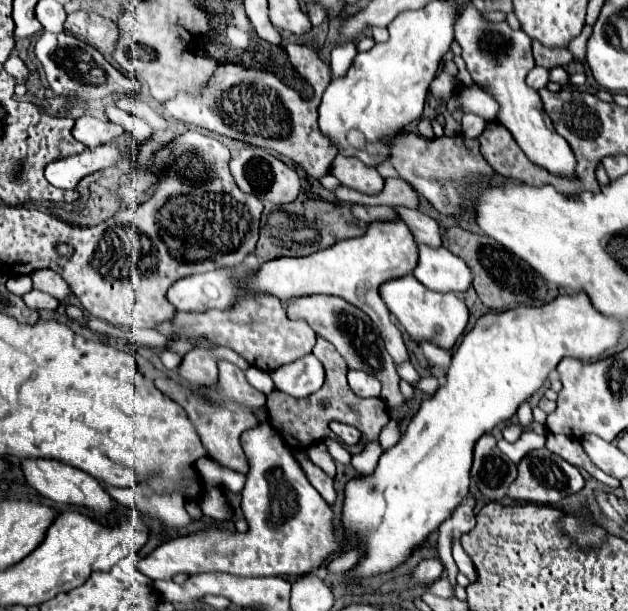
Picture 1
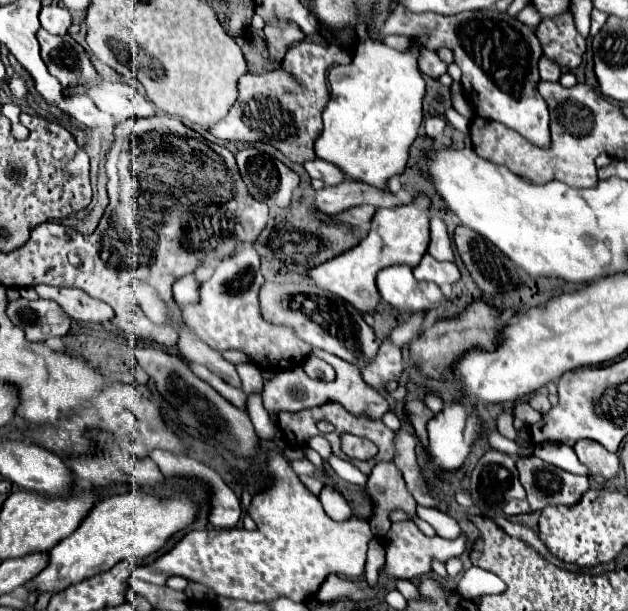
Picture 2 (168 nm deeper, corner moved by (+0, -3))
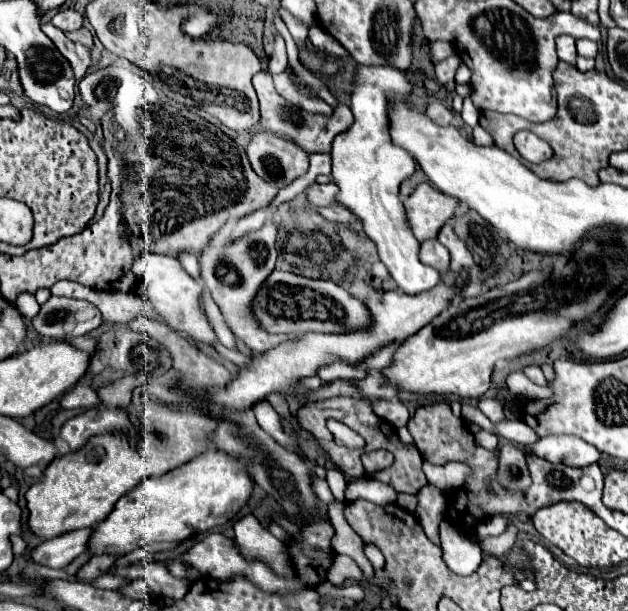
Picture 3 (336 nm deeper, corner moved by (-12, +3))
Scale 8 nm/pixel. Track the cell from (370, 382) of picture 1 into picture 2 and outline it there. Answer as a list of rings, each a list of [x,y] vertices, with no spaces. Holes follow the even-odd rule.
[[[317,350],[313,351],[313,356],[316,356],[325,362],[329,363],[337,372],[338,362],[338,376],[334,382],[320,382],[320,380],[310,380],[308,376],[304,376],[302,368],[296,366],[292,370],[284,370],[284,372],[277,372],[274,378],[265,380],[265,394],[264,394],[264,408],[268,414],[278,414],[282,410],[286,412],[298,412],[298,410],[304,410],[304,408],[314,408],[314,406],[320,406],[324,402],[340,402],[348,412],[352,414],[366,414],[370,418],[376,418],[380,420],[382,414],[386,414],[390,410],[386,398],[374,390],[372,386],[368,386],[360,374],[360,370],[348,362],[344,362],[341,358],[334,356],[330,353],[318,354]]]

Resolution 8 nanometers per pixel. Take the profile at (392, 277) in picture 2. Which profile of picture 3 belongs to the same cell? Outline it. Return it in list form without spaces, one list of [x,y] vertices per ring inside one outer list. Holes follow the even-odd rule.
[[[360,66],[356,72],[356,88],[352,92],[352,114],[354,114],[354,124],[348,128],[348,132],[342,132],[336,136],[334,146],[332,146],[332,182],[338,186],[336,202],[344,208],[348,208],[364,226],[364,232],[368,238],[376,244],[378,256],[382,264],[388,268],[390,276],[396,280],[398,288],[402,288],[406,294],[420,294],[426,290],[432,290],[440,282],[440,272],[434,268],[428,268],[420,264],[418,260],[418,248],[420,242],[414,238],[406,210],[398,198],[398,188],[404,178],[412,176],[416,170],[416,162],[408,156],[398,146],[392,146],[390,142],[390,132],[388,132],[388,96],[398,96],[398,98],[408,98],[412,90],[412,84],[404,72],[396,72],[396,68],[376,68],[376,66]]]

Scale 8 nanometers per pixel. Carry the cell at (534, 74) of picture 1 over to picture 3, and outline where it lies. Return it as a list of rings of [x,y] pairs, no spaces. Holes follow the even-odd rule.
[[[558,36],[556,38],[556,48],[558,48],[558,58],[570,64],[576,64],[576,40],[572,36]]]

